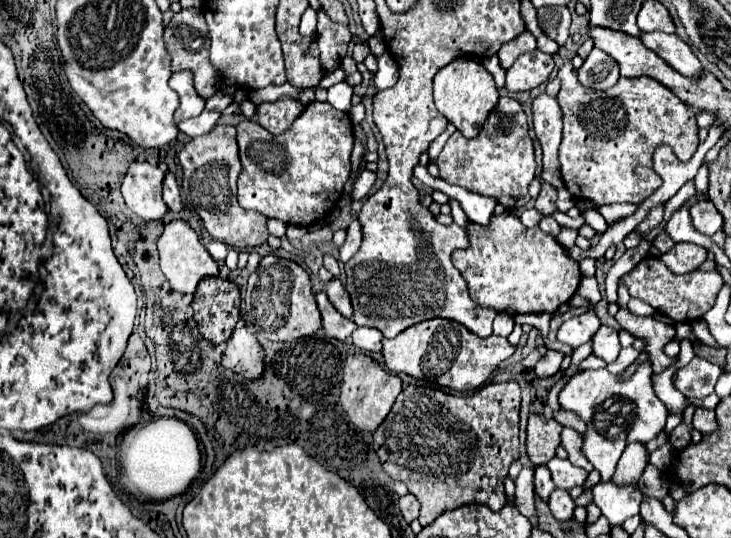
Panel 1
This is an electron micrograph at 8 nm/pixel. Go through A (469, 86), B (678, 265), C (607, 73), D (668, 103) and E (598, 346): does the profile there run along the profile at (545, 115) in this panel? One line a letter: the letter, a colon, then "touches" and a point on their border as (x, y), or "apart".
A: apart
B: apart
C: apart
D: touches (560, 141)
E: apart

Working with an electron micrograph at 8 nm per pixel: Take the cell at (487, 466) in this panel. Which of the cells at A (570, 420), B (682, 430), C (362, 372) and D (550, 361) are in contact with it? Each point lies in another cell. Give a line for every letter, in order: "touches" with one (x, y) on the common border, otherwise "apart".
A: apart
B: apart
C: touches (389, 411)
D: apart

